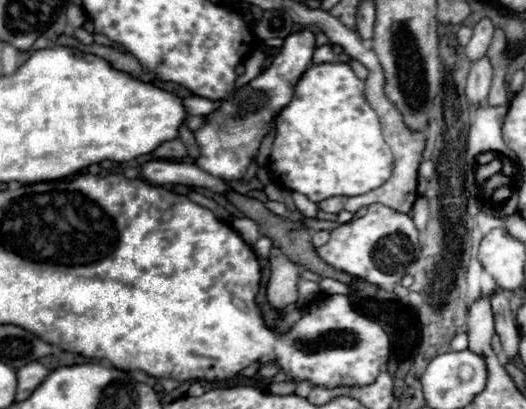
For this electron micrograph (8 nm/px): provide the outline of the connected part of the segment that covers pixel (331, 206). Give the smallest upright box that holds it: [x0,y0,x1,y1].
[321,198,345,212]

